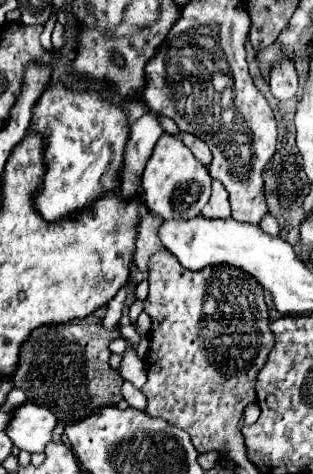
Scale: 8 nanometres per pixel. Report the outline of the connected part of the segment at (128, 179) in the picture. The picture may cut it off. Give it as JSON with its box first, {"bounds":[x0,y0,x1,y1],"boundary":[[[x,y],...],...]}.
{"bounds":[123,112,163,198],"boundary":[[[145,112],[139,120],[131,124],[131,134],[125,146],[125,168],[123,168],[123,198],[131,198],[139,188],[139,178],[143,174],[145,162],[153,152],[155,142],[163,134],[155,112]]]}

